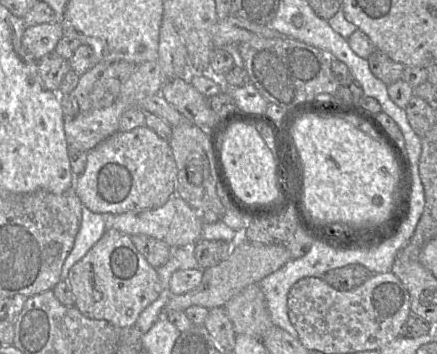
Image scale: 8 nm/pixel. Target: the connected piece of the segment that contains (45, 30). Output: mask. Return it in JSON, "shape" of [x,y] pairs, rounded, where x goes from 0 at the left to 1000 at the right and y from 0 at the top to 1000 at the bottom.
{"shape":[[[101,65],[62,76],[50,99],[50,130],[80,169],[126,144],[146,93],[133,65]]]}

